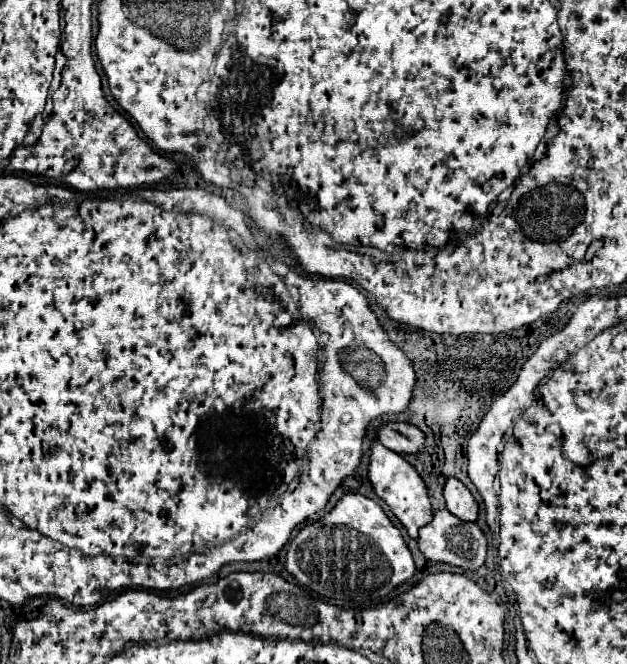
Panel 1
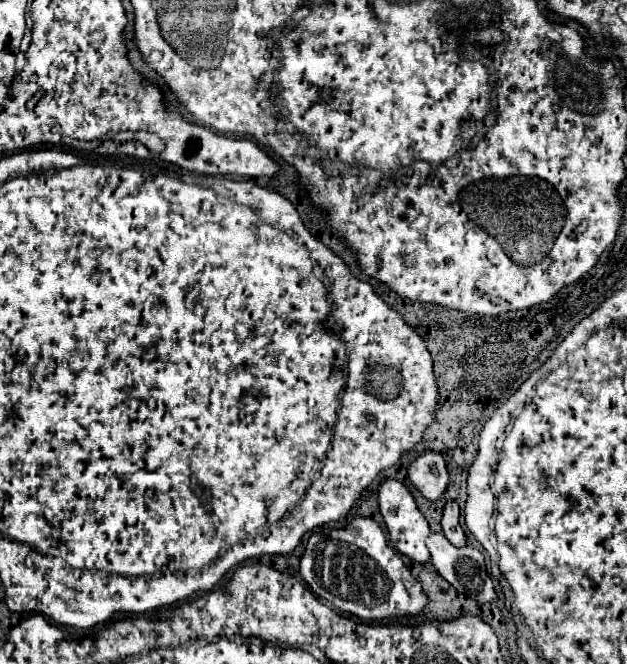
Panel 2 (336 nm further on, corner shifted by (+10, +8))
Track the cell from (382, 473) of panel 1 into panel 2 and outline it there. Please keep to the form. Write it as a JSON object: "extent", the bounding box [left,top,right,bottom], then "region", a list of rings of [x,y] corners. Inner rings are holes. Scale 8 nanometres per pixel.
{"extent":[378,479,430,563],"region":[[[384,479],[380,489],[378,489],[378,503],[380,503],[380,513],[386,521],[388,533],[390,533],[390,543],[394,549],[398,549],[402,555],[410,557],[412,561],[418,563],[428,563],[430,561],[430,553],[426,549],[426,537],[430,535],[430,527],[426,517],[420,513],[414,495],[410,493],[410,489],[396,481],[396,479]]]}

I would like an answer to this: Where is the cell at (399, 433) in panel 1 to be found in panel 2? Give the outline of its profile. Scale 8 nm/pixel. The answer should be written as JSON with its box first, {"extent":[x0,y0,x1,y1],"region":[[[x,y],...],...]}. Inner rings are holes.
{"extent":[408,451,450,501],"region":[[[424,451],[420,457],[410,461],[408,477],[414,483],[414,487],[430,501],[436,501],[450,481],[442,455],[434,451]]]}

